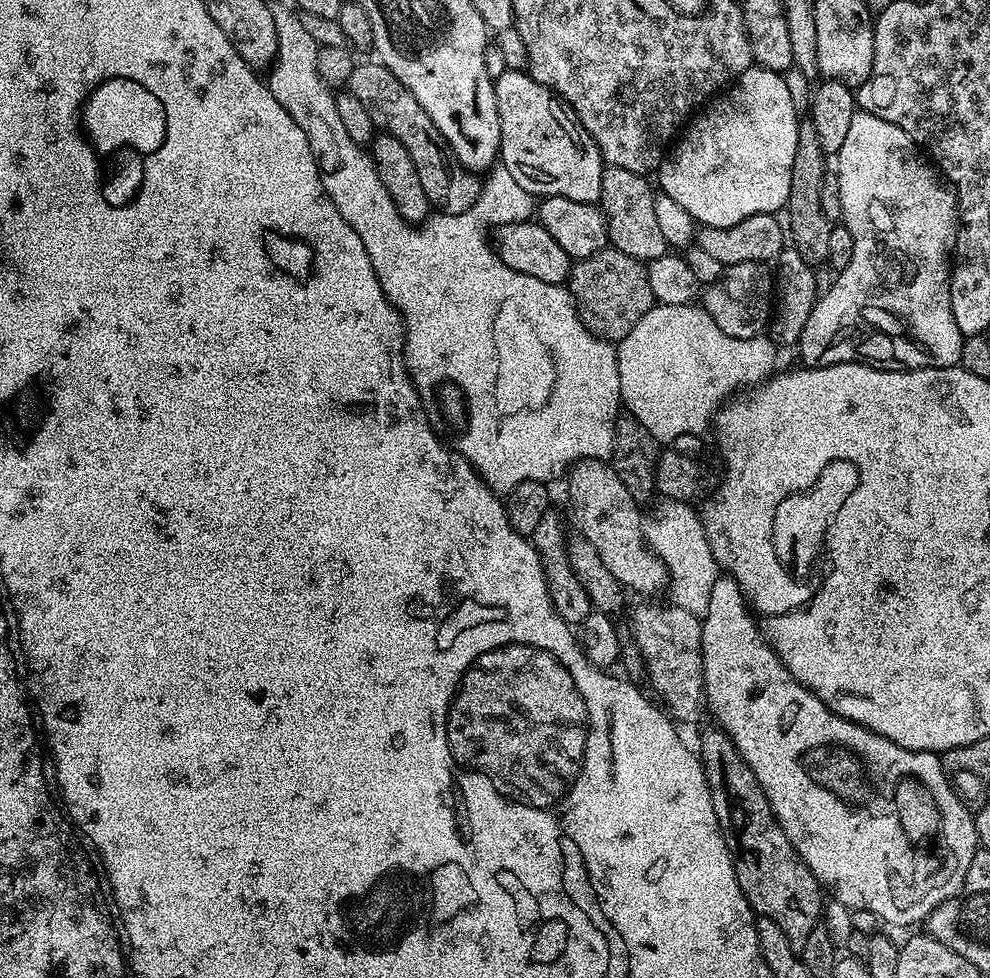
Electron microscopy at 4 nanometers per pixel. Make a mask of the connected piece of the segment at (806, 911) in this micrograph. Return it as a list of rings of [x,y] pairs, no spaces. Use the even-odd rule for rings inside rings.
[[[711,727],[700,736],[698,755],[710,786],[720,831],[729,845],[734,846],[738,886],[752,911],[757,916],[770,918],[770,922],[777,924],[782,934],[790,938],[792,947],[799,950],[806,938],[810,938],[810,930],[821,923],[822,889],[776,821],[762,786],[758,786],[754,770],[750,770],[723,728]]]

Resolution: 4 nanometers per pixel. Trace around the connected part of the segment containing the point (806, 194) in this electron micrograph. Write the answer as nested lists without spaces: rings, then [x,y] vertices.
[[[810,118],[801,119],[798,134],[798,150],[794,152],[794,166],[790,174],[790,194],[788,195],[787,209],[790,214],[790,240],[802,254],[802,258],[813,266],[823,265],[827,261],[826,249],[829,248],[830,230],[834,227],[833,221],[822,214],[821,188],[826,169],[826,153],[821,150],[814,134],[814,122]]]

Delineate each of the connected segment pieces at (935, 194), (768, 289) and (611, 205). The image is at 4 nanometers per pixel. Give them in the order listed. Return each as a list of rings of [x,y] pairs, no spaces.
[[[858,110],[854,118],[850,118],[850,127],[846,129],[846,139],[842,141],[842,146],[834,154],[834,160],[836,160],[834,175],[838,178],[838,186],[842,194],[842,224],[850,230],[850,238],[854,238],[854,254],[850,257],[850,266],[839,269],[835,273],[836,281],[825,292],[823,289],[817,295],[814,310],[810,310],[810,318],[806,318],[806,330],[802,330],[798,341],[800,356],[804,359],[801,361],[810,368],[825,368],[828,364],[855,364],[857,362],[896,370],[957,367],[960,363],[962,342],[965,336],[958,330],[958,322],[954,322],[954,310],[950,306],[950,265],[954,260],[958,227],[955,191],[943,175],[925,159],[918,145],[906,134],[906,130],[894,126],[894,122],[886,122],[886,118],[878,118],[869,112]]]
[[[730,264],[717,280],[703,289],[702,300],[703,296],[703,307],[712,313],[714,322],[718,322],[722,334],[730,334],[730,338],[754,338],[769,327],[772,319],[774,276],[763,264]]]
[[[605,167],[602,174],[602,194],[598,201],[598,207],[608,223],[609,245],[641,262],[662,258],[669,251],[666,238],[662,238],[662,229],[658,226],[658,217],[654,210],[657,193],[654,188],[652,192],[648,180],[647,175],[638,172]]]

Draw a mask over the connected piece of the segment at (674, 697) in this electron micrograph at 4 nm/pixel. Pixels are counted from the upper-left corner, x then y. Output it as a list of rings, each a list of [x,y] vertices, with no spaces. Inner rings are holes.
[[[644,602],[644,605],[637,610],[632,616],[632,636],[636,639],[636,648],[640,651],[640,656],[644,659],[644,668],[648,671],[648,680],[652,683],[652,688],[661,696],[663,707],[670,713],[673,721],[679,722],[681,725],[692,724],[700,716],[700,711],[705,711],[706,705],[704,703],[704,675],[702,674],[702,620],[699,615],[691,613],[690,610],[682,609],[673,606],[671,603],[652,604],[656,602]]]

